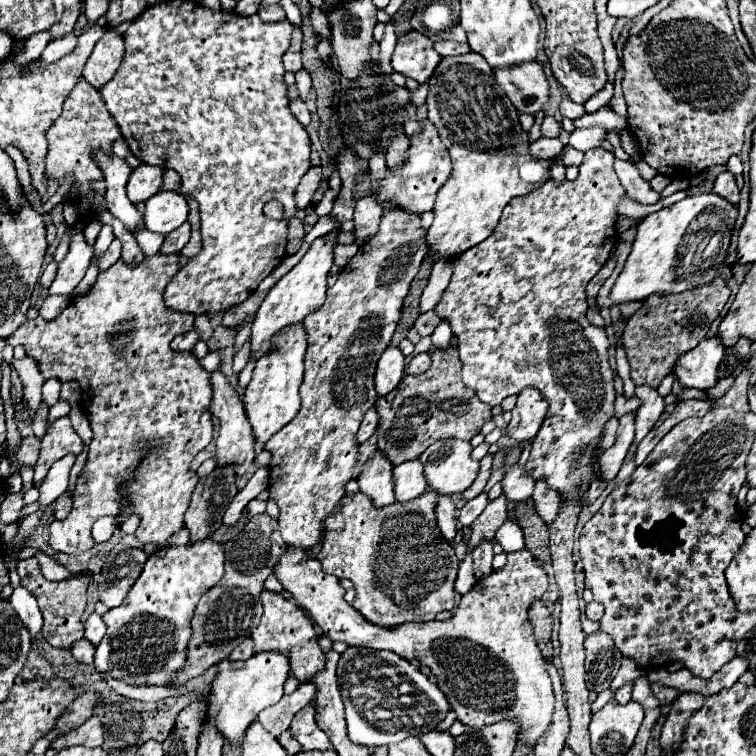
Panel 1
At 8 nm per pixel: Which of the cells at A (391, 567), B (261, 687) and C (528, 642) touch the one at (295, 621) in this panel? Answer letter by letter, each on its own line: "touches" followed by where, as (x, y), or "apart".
A: apart
B: touches (278, 651)
C: touches (299, 606)

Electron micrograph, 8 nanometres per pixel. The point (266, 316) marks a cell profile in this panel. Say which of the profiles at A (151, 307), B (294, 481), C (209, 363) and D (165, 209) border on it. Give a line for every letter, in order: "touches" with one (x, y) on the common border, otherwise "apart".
A: apart
B: touches (319, 308)
C: apart
D: apart

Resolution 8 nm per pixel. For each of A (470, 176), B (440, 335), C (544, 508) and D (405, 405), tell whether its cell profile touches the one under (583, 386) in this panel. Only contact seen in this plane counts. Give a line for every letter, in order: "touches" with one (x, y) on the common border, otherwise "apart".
A: touches (497, 223)
B: touches (449, 323)
C: touches (550, 488)
D: touches (465, 384)

